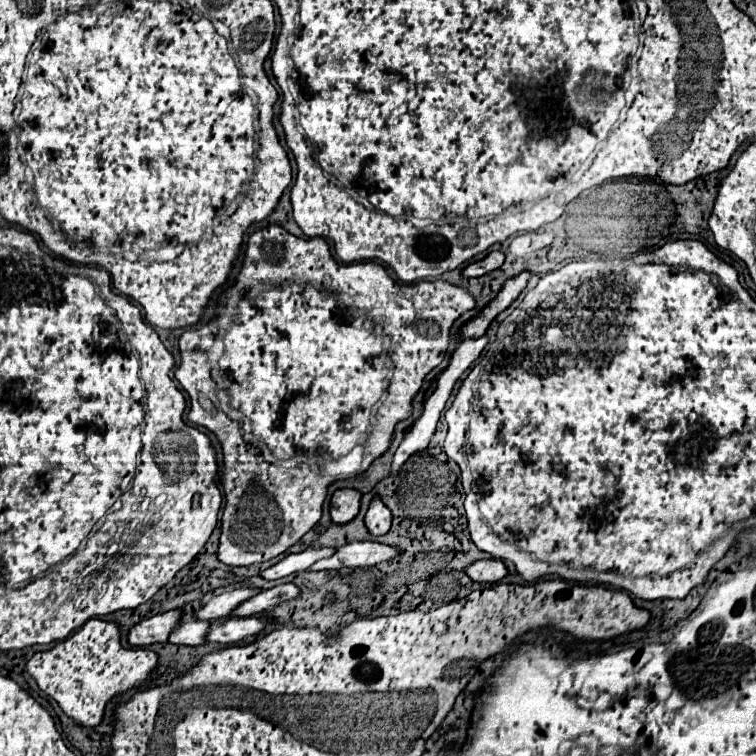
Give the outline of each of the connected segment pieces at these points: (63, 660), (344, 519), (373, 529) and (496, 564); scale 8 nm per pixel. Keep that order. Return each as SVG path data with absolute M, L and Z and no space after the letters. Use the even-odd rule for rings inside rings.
M89 620L81 630L57 642L51 650L35 652L27 662L27 672L35 678L39 688L47 692L61 710L79 726L95 728L101 724L105 706L111 698L131 692L153 680L159 654L149 648L123 648L121 624L105 620Z
M351 488L335 490L329 504L331 520L335 524L347 524L349 520L353 520L359 512L359 500L361 500L359 490L351 490Z
M375 494L369 504L369 510L365 514L365 526L369 528L369 532L373 536L381 536L381 534L389 532L389 528L391 528L391 512L383 504L379 494Z
M479 560L471 564L465 572L469 574L471 580L485 582L485 584L497 584L509 574L507 566L501 560Z

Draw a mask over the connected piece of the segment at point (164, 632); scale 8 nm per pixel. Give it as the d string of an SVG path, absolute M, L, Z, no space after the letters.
M177 608L177 610L169 610L165 614L157 614L157 616L151 616L151 618L139 622L129 632L129 644L149 646L155 642L167 642L171 630L175 630L175 626L179 626L181 616L183 616L183 610Z

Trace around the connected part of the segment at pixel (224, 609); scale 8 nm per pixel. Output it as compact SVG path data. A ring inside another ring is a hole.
M235 588L231 592L223 592L219 596L215 596L213 600L209 600L209 604L197 612L199 620L217 620L223 618L227 614L231 614L239 604L243 604L245 600L257 596L261 592L261 588Z

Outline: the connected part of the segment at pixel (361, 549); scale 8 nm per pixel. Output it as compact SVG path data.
M371 540L353 542L353 544L347 544L347 546L341 546L331 558L315 562L315 566L311 566L311 570L339 570L343 566L369 568L369 566L377 566L381 562L393 560L395 556L399 556L397 546L371 542Z

